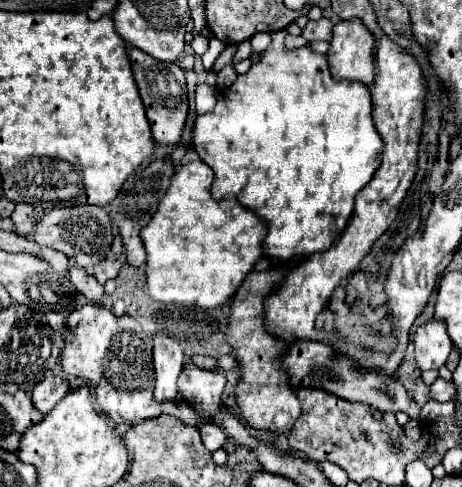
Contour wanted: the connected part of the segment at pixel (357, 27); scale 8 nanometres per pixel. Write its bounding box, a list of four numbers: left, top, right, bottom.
[327,19,375,87]

